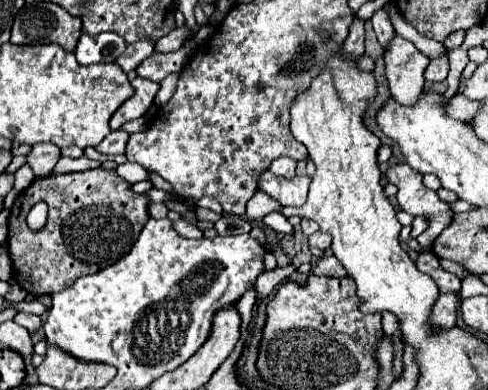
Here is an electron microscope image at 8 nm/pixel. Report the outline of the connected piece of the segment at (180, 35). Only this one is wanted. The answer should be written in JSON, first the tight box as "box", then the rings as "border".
{"box":[157,28,191,52],"border":[[[175,28],[169,36],[165,38],[159,38],[157,42],[157,52],[169,52],[169,50],[179,50],[181,44],[187,42],[187,38],[191,36],[191,30],[189,28]]]}

